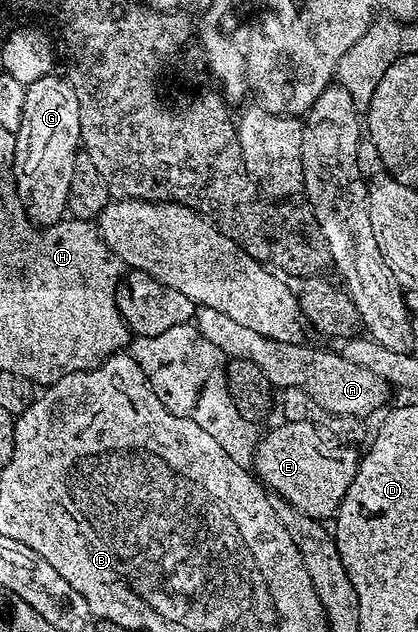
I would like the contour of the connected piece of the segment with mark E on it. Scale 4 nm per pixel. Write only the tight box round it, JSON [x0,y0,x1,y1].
[252,422,361,521]

